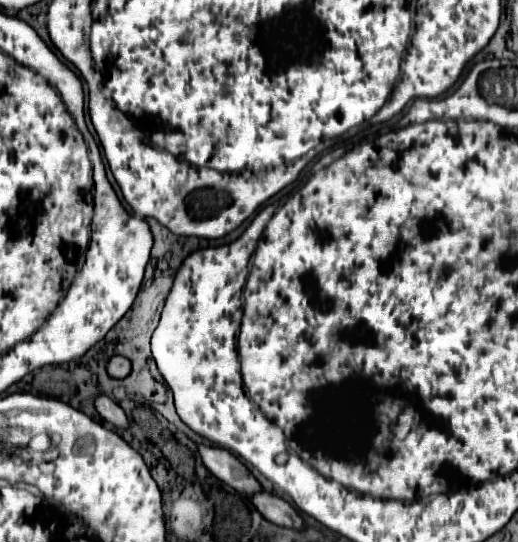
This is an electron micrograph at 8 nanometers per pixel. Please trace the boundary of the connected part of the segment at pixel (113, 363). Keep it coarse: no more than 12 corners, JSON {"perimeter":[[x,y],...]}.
{"perimeter":[[114,355],[106,369],[110,377],[122,379],[130,373],[130,361]]}

